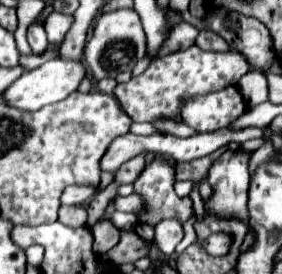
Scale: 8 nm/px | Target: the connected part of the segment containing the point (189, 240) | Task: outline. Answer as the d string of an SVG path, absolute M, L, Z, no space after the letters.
M193 215L193 216L191 216L191 218L189 220L187 220L187 222L185 222L185 224L183 224L184 238L180 242L180 244L178 244L178 246L175 249L175 252L176 252L176 254L178 256L183 251L185 251L185 249L188 246L193 244L196 241L196 239L197 239L197 235L196 235L195 229L193 228L193 224L195 223L195 220L196 220L196 216Z

